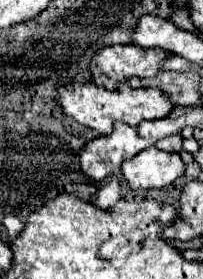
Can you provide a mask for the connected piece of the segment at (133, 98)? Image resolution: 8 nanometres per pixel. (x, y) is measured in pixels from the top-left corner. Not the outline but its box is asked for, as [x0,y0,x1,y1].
[56,83,174,135]

